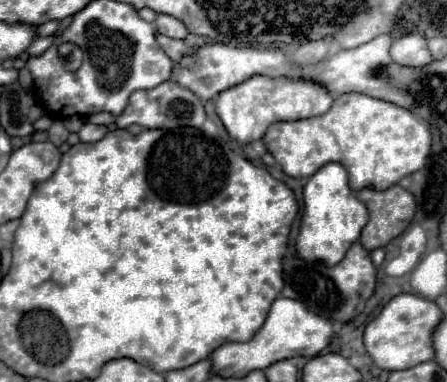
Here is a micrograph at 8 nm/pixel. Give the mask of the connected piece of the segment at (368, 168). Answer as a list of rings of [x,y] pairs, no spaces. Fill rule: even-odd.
[[[339,95],[325,115],[273,123],[263,143],[291,177],[311,177],[323,163],[337,161],[349,173],[349,187],[385,191],[405,175],[419,171],[431,151],[431,131],[411,111],[369,95]]]

